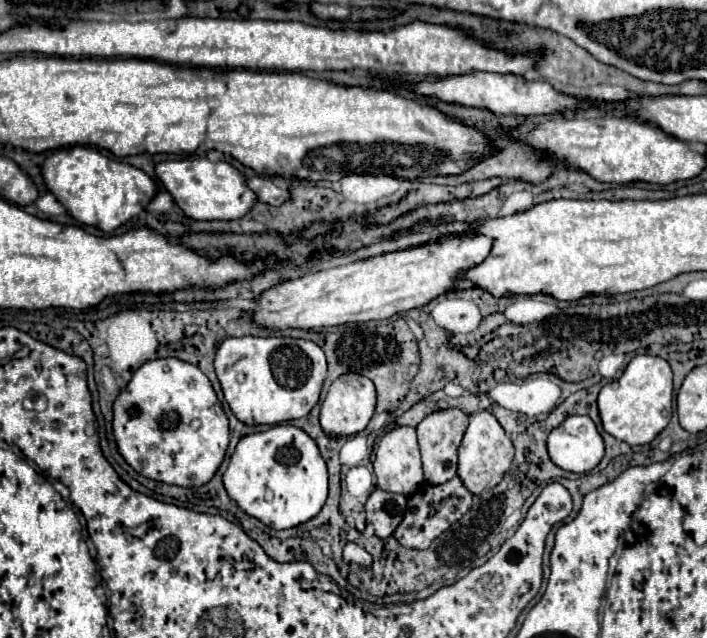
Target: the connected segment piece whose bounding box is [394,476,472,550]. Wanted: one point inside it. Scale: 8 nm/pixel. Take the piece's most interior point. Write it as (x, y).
(431, 509)

